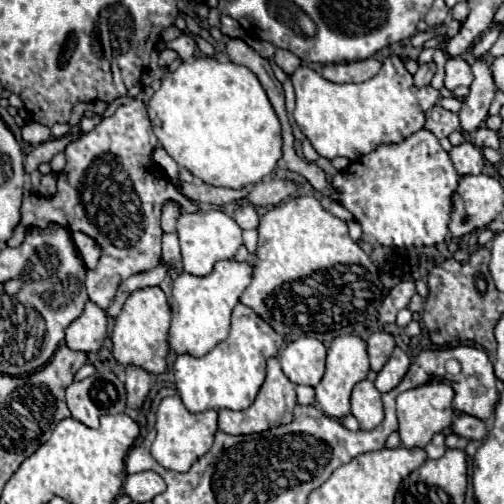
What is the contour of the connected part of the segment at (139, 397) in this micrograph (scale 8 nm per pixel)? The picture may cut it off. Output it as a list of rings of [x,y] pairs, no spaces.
[[[125,366],[125,374],[127,374],[127,380],[125,380],[125,390],[127,390],[127,404],[133,406],[133,408],[139,408],[147,394],[149,394],[149,382],[151,382],[151,374],[145,372],[143,368],[137,368],[137,366]]]

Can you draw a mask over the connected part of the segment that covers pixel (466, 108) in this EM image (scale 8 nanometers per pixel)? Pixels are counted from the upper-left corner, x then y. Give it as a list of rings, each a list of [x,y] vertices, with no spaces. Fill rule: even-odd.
[[[477,60],[473,64],[473,82],[471,90],[463,100],[463,106],[459,110],[459,120],[461,120],[461,130],[463,132],[473,132],[481,126],[481,122],[487,118],[489,104],[495,96],[495,84],[489,66],[483,60]]]

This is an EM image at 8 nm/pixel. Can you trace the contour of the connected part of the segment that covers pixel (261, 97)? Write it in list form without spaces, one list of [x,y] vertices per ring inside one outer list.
[[[207,56],[184,61],[179,68],[167,72],[167,76],[161,80],[159,90],[147,104],[147,112],[153,132],[165,152],[195,178],[201,178],[211,186],[233,190],[253,186],[275,170],[277,160],[283,154],[281,124],[261,82],[249,68],[237,66],[233,62],[221,63]]]

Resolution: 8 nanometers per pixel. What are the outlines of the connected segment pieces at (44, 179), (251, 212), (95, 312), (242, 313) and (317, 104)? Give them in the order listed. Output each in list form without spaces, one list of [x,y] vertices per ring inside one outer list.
[[[55,172],[41,176],[41,182],[39,182],[39,192],[41,192],[43,196],[47,196],[47,198],[49,198],[49,196],[53,196],[53,192],[55,192],[55,182],[57,182]]]
[[[239,202],[235,206],[235,212],[233,212],[233,220],[243,228],[243,230],[251,230],[251,228],[257,228],[259,224],[259,216],[255,212],[255,208],[247,202]]]
[[[91,300],[85,304],[83,314],[65,330],[65,342],[71,350],[97,352],[107,338],[107,312],[97,308]]]
[[[237,304],[231,314],[231,332],[225,342],[219,342],[209,354],[193,358],[189,354],[177,356],[173,374],[177,392],[189,412],[205,410],[245,410],[255,400],[263,380],[265,380],[265,362],[271,356],[277,356],[281,348],[279,336],[275,330],[261,320],[251,308]]]
[[[401,56],[385,58],[379,74],[361,84],[329,82],[309,66],[299,66],[293,72],[291,82],[297,96],[293,118],[319,156],[329,160],[337,156],[355,160],[369,154],[379,144],[401,142],[419,132],[425,124],[425,112],[433,108],[441,96],[431,84],[417,88],[413,76],[405,70]]]

